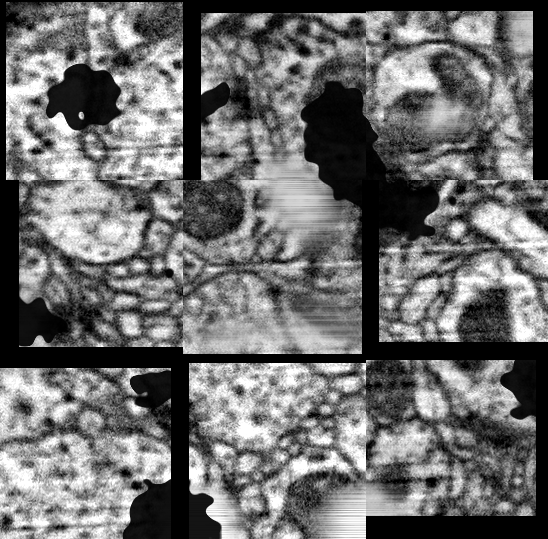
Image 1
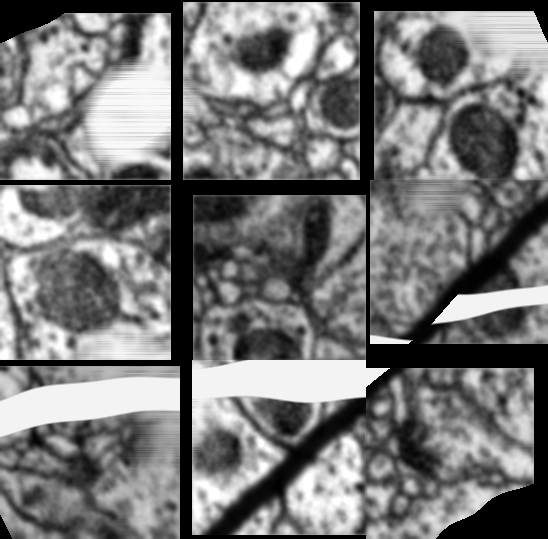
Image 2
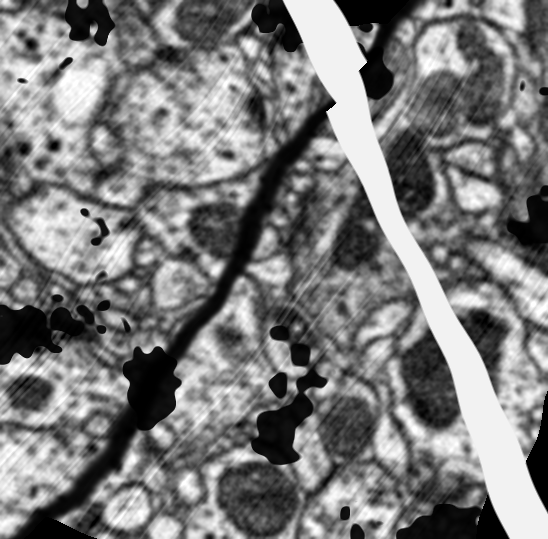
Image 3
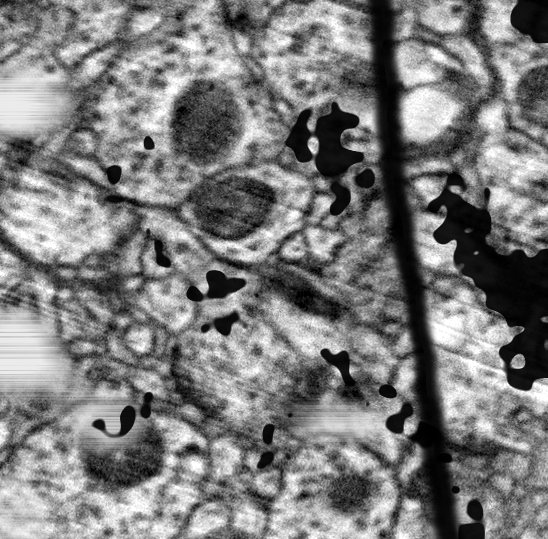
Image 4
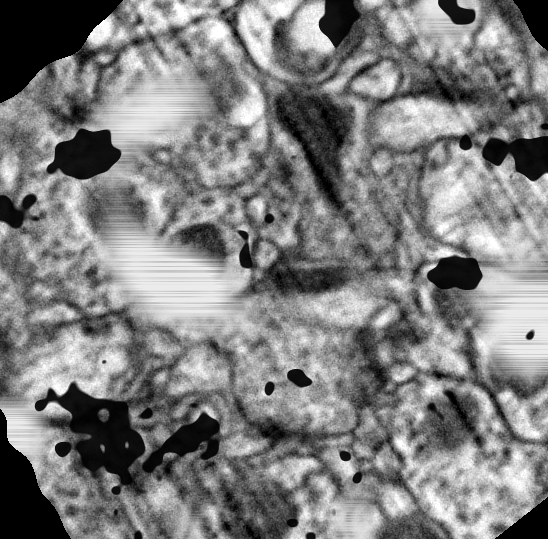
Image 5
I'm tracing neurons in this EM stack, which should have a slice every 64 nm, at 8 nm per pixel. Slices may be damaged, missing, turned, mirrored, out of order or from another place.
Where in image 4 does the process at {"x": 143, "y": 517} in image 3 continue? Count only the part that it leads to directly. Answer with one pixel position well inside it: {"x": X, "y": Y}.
{"x": 210, "y": 515}

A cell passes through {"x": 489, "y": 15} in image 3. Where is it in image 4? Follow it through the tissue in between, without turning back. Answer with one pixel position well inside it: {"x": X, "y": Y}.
{"x": 439, "y": 13}

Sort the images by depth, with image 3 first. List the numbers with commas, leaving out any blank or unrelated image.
3, 1, 2, 5, 4

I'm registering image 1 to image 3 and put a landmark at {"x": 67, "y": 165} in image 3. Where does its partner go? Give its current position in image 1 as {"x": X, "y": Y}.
{"x": 72, "y": 171}

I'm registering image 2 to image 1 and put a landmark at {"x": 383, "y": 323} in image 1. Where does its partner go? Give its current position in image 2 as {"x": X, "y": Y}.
{"x": 301, "y": 154}

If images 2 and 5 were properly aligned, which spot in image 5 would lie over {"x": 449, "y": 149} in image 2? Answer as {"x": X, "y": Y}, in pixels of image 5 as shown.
{"x": 438, "y": 392}

